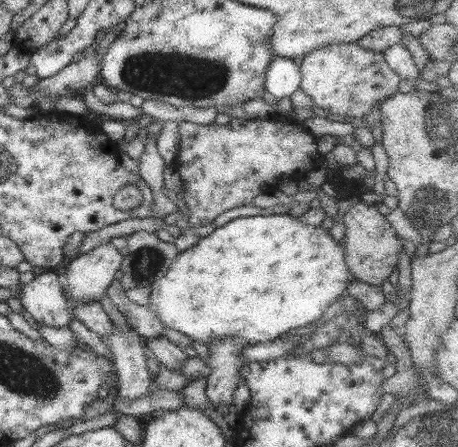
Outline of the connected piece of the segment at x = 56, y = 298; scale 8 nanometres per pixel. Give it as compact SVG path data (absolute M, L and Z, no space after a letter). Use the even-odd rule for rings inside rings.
M53 270L35 277L27 285L22 285L19 299L38 324L67 327L73 315L68 309L68 299L63 289L60 271Z

